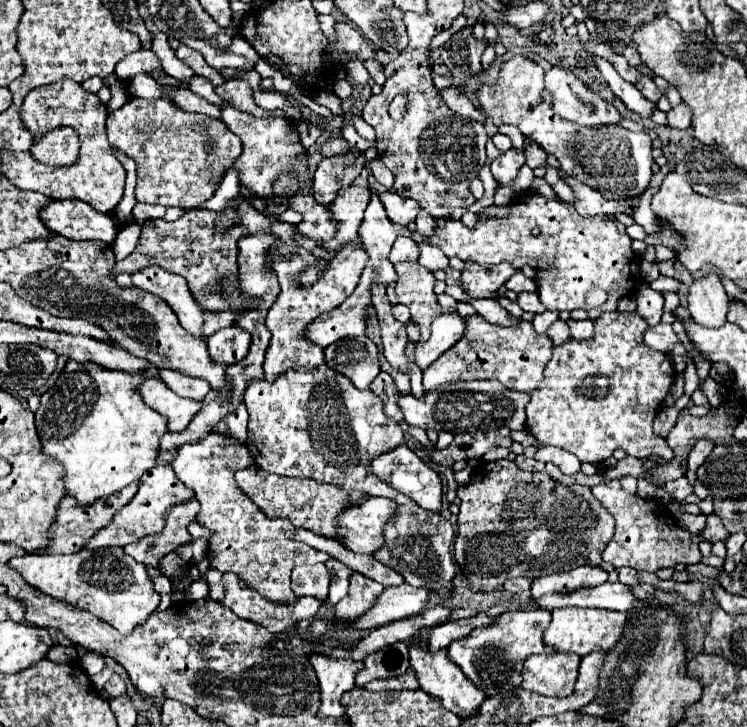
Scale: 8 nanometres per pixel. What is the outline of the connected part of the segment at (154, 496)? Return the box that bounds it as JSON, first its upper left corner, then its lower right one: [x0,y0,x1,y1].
[86,450,194,548]

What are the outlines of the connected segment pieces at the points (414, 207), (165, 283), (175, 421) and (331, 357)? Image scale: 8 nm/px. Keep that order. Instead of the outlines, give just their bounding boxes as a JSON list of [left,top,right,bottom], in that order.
[[380,192,420,226],[132,266,202,338],[140,378,202,432],[324,336,378,390]]

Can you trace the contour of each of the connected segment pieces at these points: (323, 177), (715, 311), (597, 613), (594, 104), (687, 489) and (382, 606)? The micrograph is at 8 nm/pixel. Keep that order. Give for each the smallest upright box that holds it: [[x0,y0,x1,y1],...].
[[312,152,364,206],[688,266,730,328],[544,608,626,656],[544,66,622,128],[666,476,694,500],[352,584,430,628]]

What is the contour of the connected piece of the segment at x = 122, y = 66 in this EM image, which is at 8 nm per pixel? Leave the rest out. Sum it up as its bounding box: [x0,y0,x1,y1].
[114,48,162,82]

